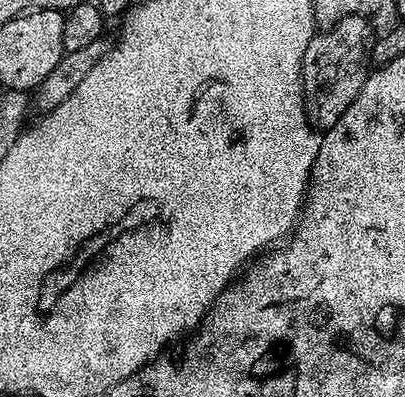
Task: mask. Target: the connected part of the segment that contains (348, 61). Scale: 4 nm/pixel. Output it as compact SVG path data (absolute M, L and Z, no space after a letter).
M349 16L336 22L336 26L319 31L308 42L302 59L302 102L311 128L325 130L336 126L340 114L344 114L356 94L360 94L372 71L370 49L376 31L370 23L367 17Z

